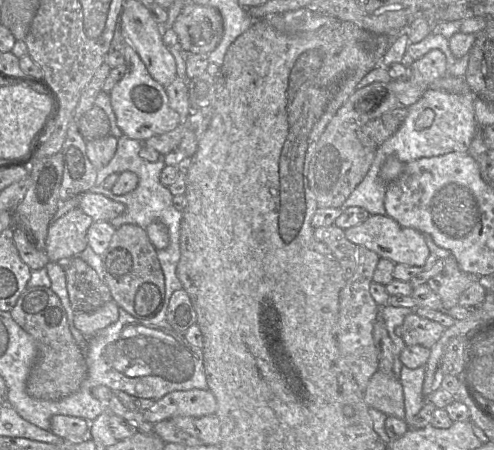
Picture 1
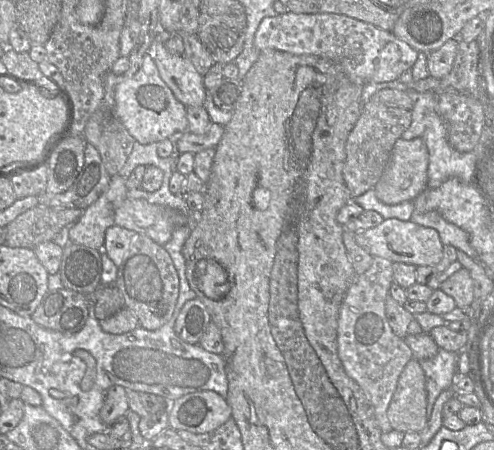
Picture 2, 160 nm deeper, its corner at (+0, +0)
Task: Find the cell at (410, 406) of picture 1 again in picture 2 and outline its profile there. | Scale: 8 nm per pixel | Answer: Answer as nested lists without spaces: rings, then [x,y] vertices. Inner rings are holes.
[[[439,348],[432,359],[418,360],[425,374],[428,419],[440,393],[453,387],[457,374],[457,354]]]

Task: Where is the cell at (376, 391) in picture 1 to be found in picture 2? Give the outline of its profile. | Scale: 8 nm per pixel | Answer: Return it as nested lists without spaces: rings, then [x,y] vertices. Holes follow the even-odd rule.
[[[411,359],[401,372],[387,409],[394,430],[420,433],[428,422],[427,391],[424,371],[417,359]]]

